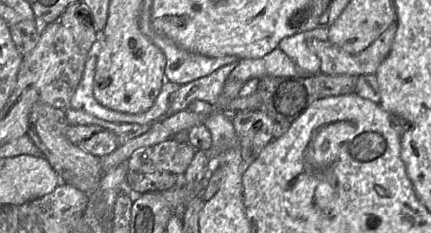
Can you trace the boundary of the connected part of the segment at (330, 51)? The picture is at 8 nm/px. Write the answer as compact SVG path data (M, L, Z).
M391 24L374 42L358 54L349 54L329 41L308 41L311 52L320 59L320 73L325 75L361 76L375 74L379 65L388 56L397 30L397 24Z

